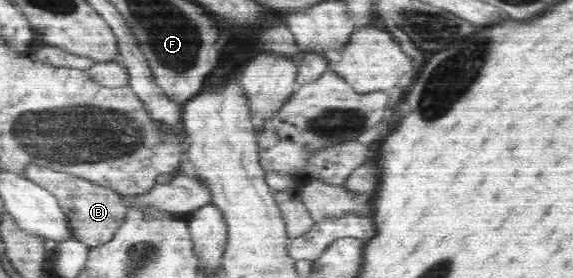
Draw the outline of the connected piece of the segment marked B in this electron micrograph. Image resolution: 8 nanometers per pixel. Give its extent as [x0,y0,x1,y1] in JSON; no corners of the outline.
[25,165,128,248]

